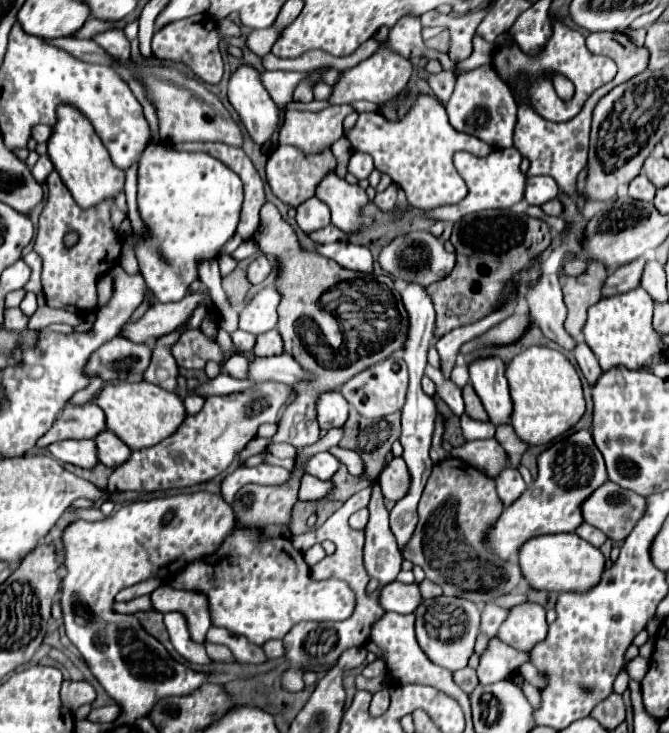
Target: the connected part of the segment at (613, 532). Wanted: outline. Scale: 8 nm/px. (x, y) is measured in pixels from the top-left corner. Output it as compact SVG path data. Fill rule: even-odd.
M608 481L582 505L582 513L586 523L604 531L608 539L620 543L646 513L646 497Z

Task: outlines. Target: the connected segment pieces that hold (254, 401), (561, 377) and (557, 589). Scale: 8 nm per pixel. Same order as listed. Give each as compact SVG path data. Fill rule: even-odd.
M254 383L254 387L232 393L208 397L202 411L186 417L182 427L156 447L138 449L130 459L116 467L110 475L108 491L166 491L192 487L214 479L230 467L236 455L256 437L256 429L262 423L276 423L278 411L288 403L292 387L284 383Z
M530 347L516 355L506 367L506 379L514 401L512 427L530 445L546 445L574 427L584 415L582 383L574 365L548 347Z
M562 533L562 535L538 535L528 539L520 547L520 567L524 579L540 591L554 591L554 593L568 593L568 591L588 591L598 583L604 571L604 555L594 545L580 539L576 533Z

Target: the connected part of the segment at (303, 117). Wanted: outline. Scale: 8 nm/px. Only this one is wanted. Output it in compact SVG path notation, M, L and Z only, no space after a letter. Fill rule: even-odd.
M332 105L318 113L286 111L286 121L280 131L280 143L300 147L306 153L318 153L344 137L342 121L352 111L350 105Z

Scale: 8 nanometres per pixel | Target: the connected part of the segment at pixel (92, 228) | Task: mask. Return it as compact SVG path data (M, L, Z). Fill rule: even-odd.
M52 171L46 179L48 199L38 223L38 235L34 241L34 251L42 257L41 283L46 301L50 307L72 307L78 311L88 311L96 303L96 281L102 273L108 271L108 265L116 265L120 257L120 235L116 233L110 213L114 209L114 199L104 199L100 205L90 207L88 211L80 209L74 203L70 191L58 173ZM68 231L80 233L80 243L74 247L64 245L64 235Z

